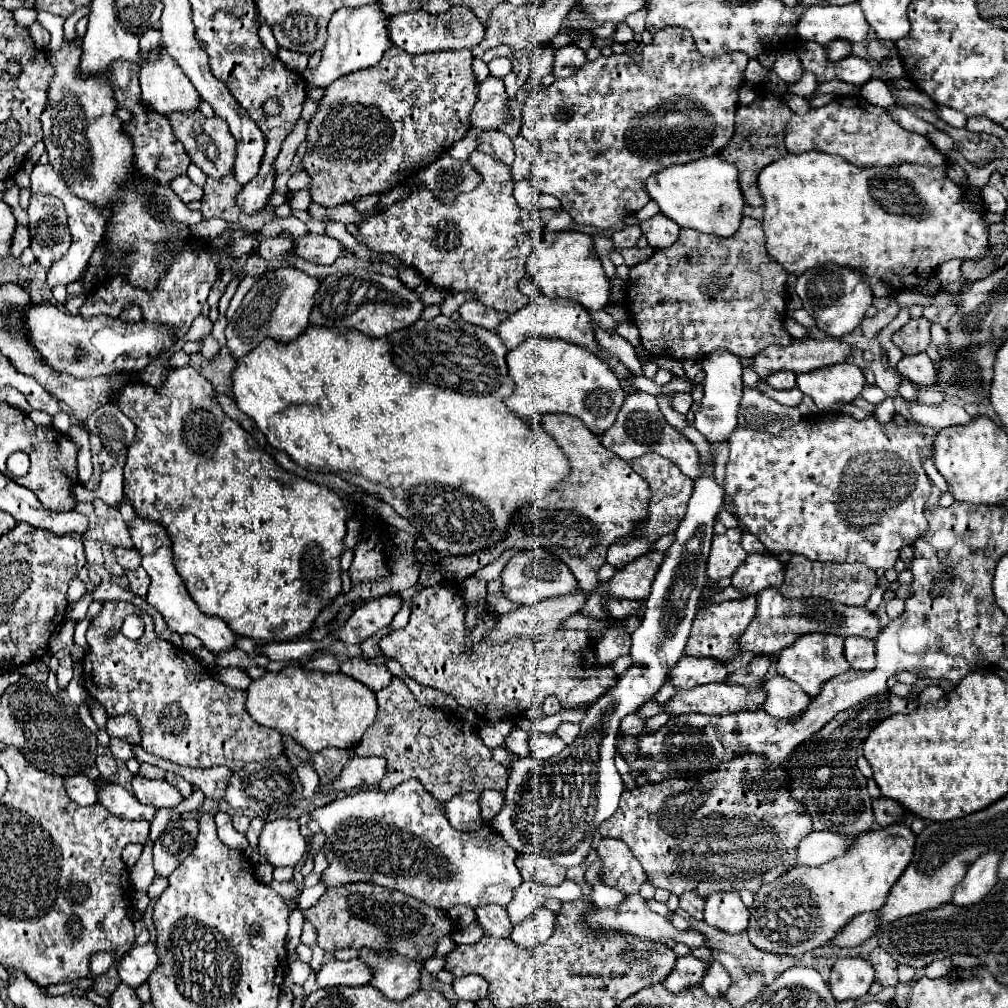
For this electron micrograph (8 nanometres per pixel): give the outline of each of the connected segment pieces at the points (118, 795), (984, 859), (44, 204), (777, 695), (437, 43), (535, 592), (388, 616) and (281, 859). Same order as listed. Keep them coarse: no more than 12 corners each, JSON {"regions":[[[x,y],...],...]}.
{"regions":[[[97,778],[97,804],[123,820],[151,820],[155,806]],[[1001,852],[975,860],[955,888],[955,906],[981,902],[997,882]],[[31,196],[31,250],[49,268],[71,232],[57,198]],[[783,676],[765,680],[763,710],[779,720],[797,718],[811,696]],[[465,6],[389,20],[391,44],[409,54],[471,50],[485,26]],[[541,548],[505,566],[505,598],[519,606],[565,596],[577,580]],[[397,594],[367,600],[333,632],[345,644],[361,644],[389,626]],[[267,822],[259,854],[273,866],[297,866],[307,842],[299,822]]]}

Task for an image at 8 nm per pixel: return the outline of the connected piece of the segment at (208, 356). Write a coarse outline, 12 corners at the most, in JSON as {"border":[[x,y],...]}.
{"border":[[209,334],[203,340],[201,354],[205,360],[213,360],[221,346]]}

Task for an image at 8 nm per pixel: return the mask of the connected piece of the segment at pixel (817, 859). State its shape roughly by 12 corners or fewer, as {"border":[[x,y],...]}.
{"border":[[813,832],[797,848],[799,866],[843,856],[855,836]]}

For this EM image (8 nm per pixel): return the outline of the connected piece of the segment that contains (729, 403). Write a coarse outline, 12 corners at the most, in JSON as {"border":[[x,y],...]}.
{"border":[[727,350],[703,362],[695,428],[713,452],[737,428],[743,364]]}

